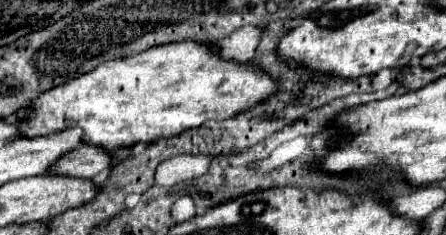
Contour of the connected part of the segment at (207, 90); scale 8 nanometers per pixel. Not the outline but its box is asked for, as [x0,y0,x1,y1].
[22,42,276,150]

